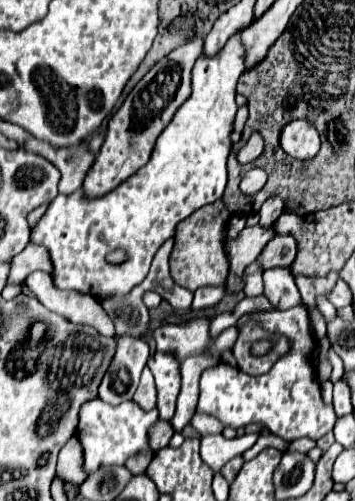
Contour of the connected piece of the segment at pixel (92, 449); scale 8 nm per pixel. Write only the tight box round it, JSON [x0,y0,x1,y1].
[77,397,157,475]

